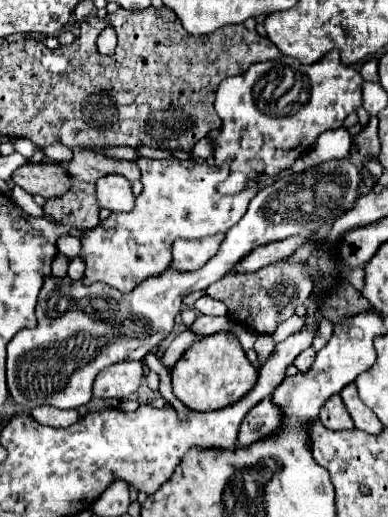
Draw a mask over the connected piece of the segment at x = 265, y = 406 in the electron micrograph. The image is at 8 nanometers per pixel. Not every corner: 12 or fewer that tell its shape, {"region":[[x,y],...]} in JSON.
{"region":[[266,398],[242,420],[238,446],[282,428],[282,412]]}

